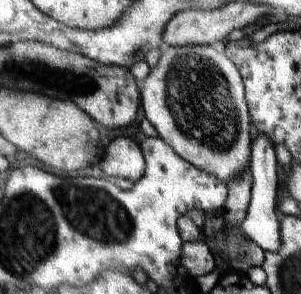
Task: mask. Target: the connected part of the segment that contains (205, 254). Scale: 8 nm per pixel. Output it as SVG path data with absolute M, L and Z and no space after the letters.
M203 240L184 243L179 260L186 272L194 278L207 275L216 266L214 255Z

